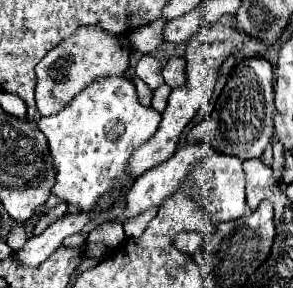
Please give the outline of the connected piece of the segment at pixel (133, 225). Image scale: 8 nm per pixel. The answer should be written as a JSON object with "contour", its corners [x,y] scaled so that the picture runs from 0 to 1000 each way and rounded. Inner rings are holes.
{"contour":[[[495,729],[488,743],[468,743],[461,757],[433,757],[433,771],[420,771],[420,799],[427,813],[447,819],[474,819],[488,813],[488,799],[502,792],[502,771],[536,743],[536,729]]]}

